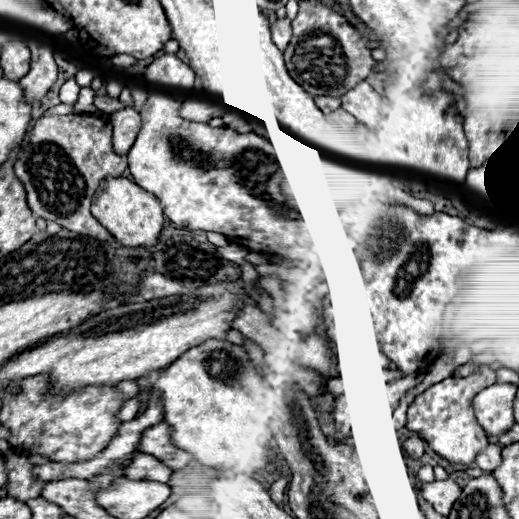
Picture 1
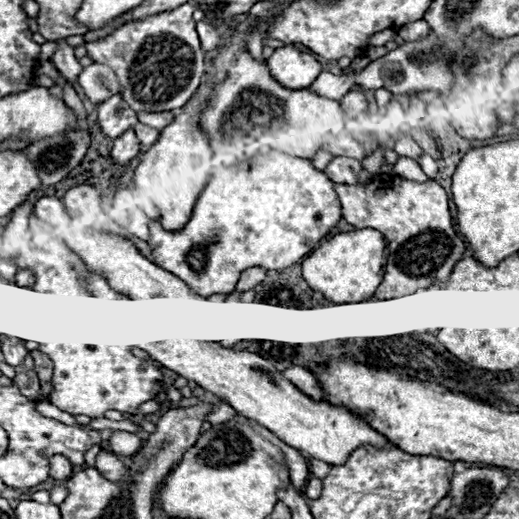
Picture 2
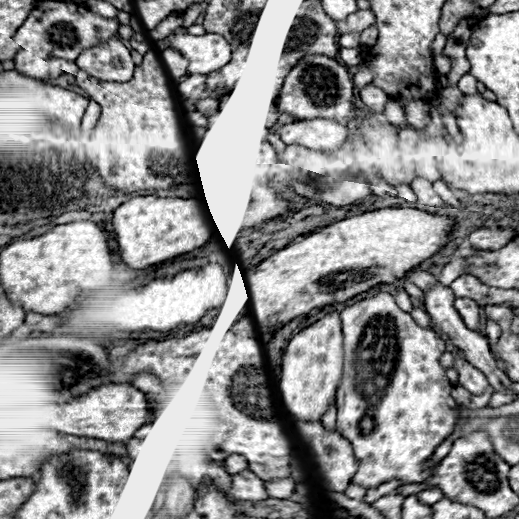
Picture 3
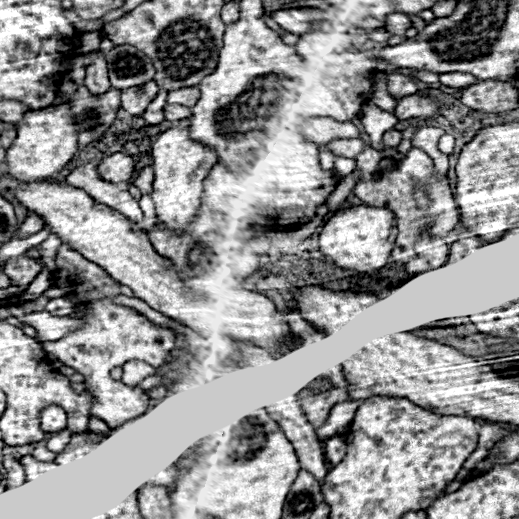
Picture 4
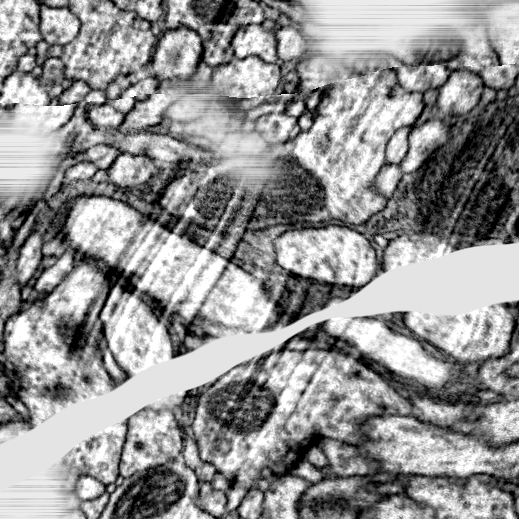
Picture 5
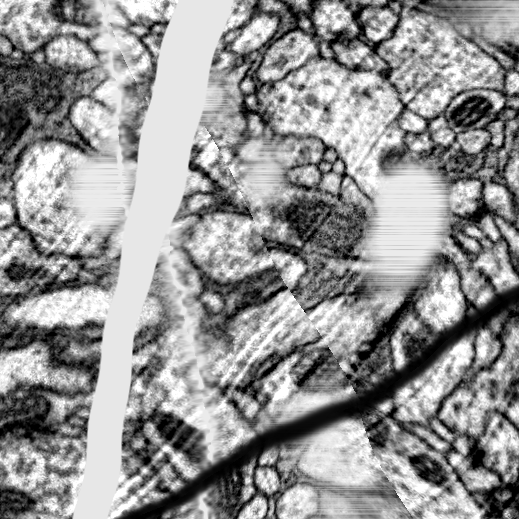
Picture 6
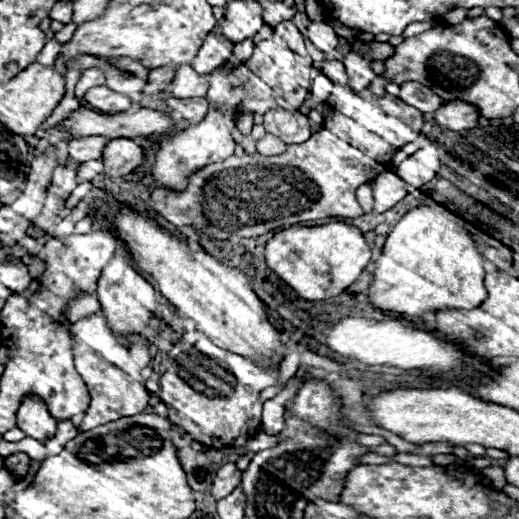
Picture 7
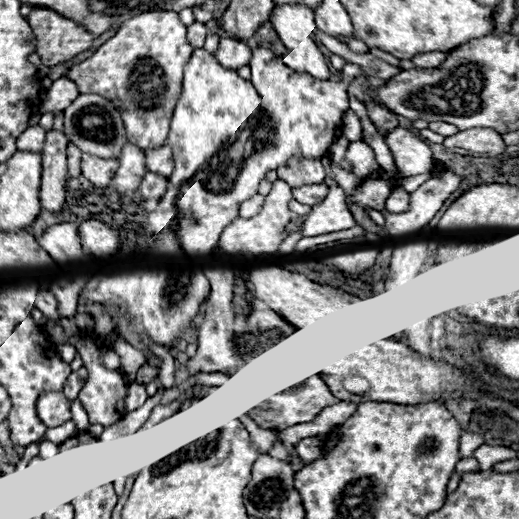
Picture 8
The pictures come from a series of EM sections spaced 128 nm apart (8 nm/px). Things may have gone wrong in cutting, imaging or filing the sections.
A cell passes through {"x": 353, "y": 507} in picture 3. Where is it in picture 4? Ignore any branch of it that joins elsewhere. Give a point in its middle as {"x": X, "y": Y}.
{"x": 248, "y": 494}

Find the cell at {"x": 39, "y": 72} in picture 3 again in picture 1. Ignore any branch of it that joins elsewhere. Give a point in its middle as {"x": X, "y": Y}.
{"x": 14, "y": 60}

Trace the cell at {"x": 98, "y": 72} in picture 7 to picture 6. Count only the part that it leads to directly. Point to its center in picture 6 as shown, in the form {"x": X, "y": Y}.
{"x": 495, "y": 128}

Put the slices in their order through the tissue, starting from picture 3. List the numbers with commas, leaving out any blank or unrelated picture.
3, 5, 7, 6, 8, 4, 2, 1

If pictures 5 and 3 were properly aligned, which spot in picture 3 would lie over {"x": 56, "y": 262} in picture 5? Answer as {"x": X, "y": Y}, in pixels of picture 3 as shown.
{"x": 403, "y": 279}

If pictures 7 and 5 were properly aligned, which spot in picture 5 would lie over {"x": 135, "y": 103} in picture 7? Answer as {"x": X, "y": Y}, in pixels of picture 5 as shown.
{"x": 126, "y": 125}

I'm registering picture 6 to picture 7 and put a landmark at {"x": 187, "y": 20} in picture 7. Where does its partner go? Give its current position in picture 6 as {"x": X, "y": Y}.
{"x": 413, "y": 61}

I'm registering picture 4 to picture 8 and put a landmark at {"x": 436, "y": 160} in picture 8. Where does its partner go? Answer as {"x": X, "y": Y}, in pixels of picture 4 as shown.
{"x": 454, "y": 112}

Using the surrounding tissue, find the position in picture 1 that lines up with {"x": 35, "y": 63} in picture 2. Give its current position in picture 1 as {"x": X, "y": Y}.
{"x": 438, "y": 79}

